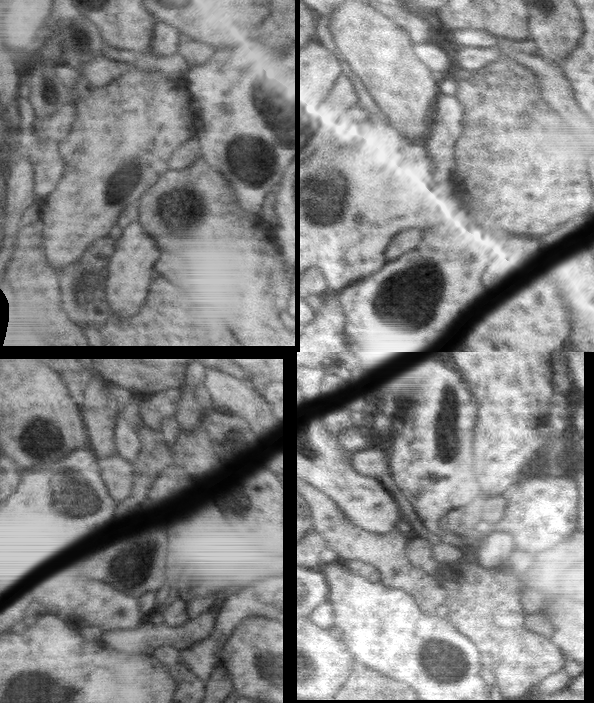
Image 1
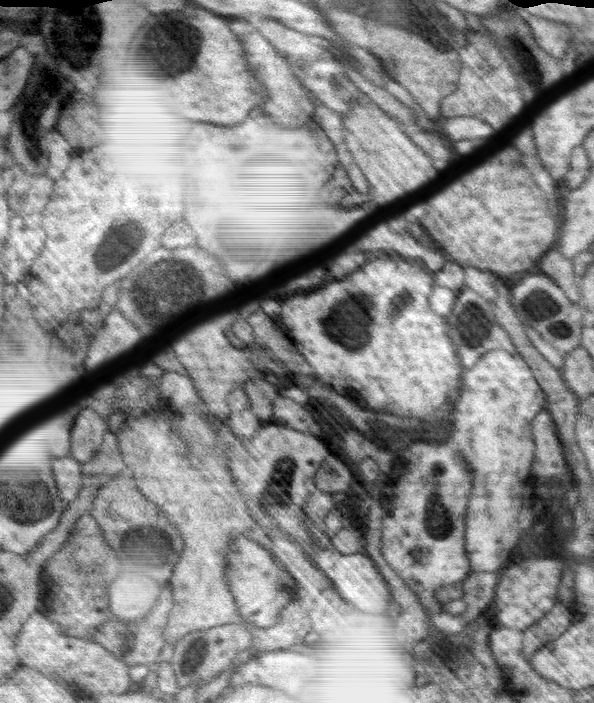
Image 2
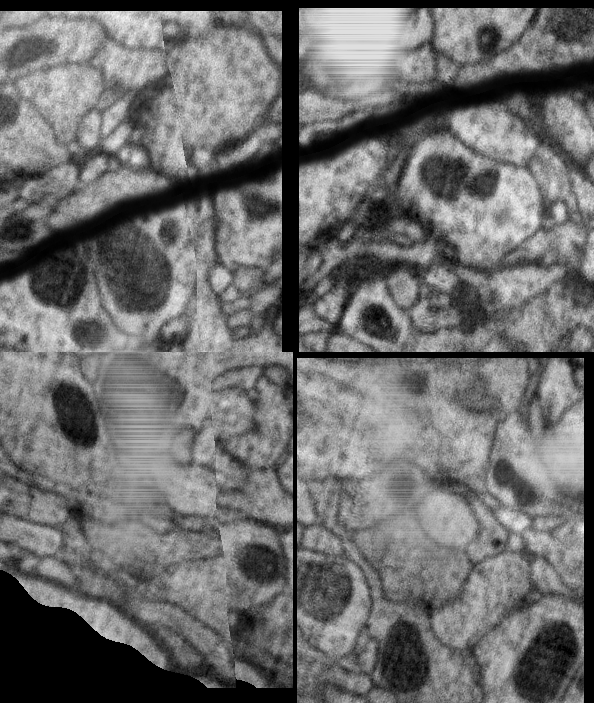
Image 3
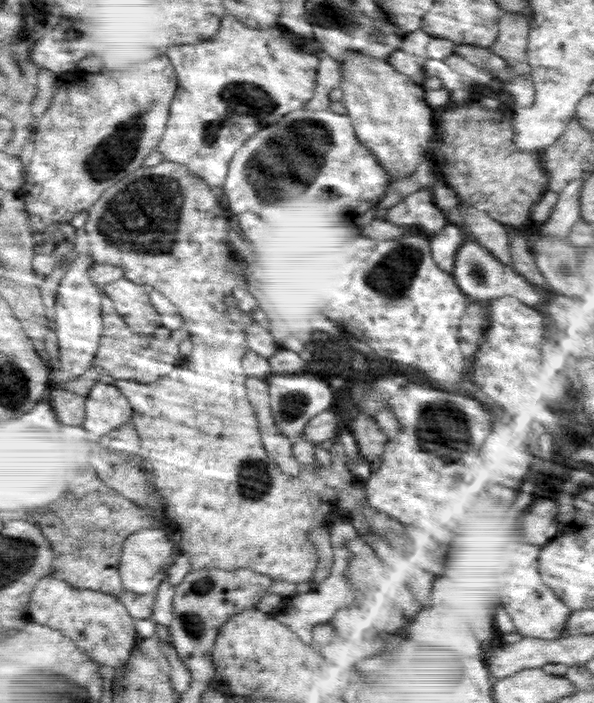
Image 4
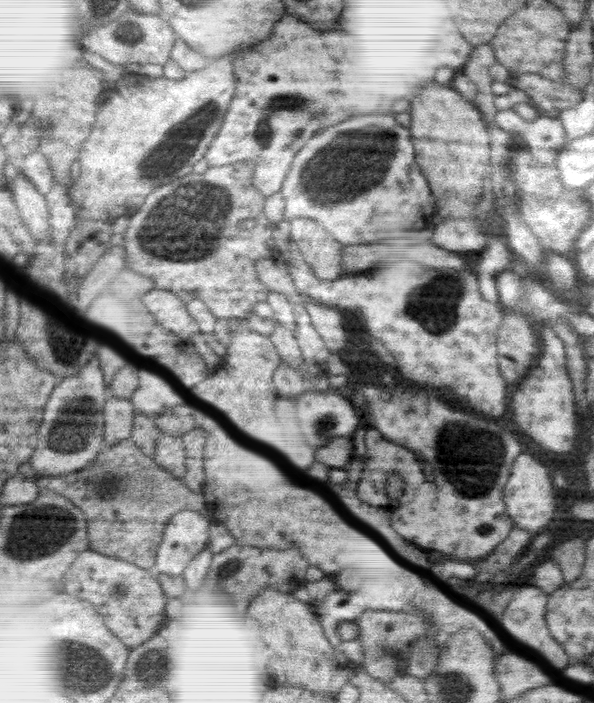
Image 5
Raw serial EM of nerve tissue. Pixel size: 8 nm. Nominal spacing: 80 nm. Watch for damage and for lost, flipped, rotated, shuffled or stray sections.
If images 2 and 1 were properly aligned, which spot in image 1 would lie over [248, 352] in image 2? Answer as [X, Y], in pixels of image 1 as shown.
[306, 338]

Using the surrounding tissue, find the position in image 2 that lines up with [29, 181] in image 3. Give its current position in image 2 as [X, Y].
[393, 86]

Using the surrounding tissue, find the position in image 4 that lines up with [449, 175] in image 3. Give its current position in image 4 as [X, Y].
[446, 435]

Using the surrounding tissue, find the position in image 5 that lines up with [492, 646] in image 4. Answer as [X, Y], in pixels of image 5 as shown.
[515, 662]

